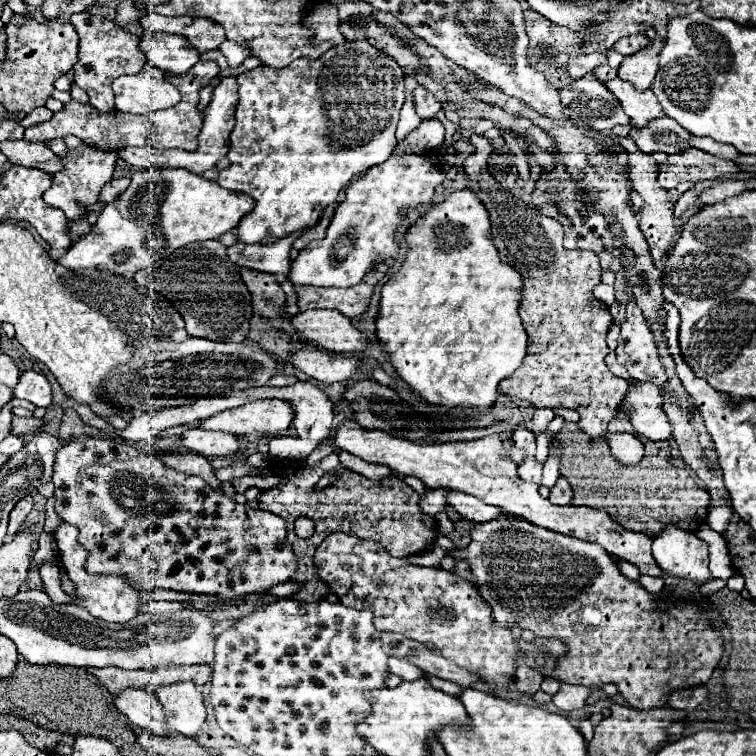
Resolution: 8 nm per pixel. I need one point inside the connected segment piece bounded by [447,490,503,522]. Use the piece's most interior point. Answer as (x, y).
(470, 508)

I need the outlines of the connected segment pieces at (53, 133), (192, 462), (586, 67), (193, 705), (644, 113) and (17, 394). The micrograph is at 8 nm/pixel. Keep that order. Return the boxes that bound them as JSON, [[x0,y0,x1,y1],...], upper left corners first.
[[25,60,219,150],[160,451,221,490],[563,52,607,78],[149,682,205,736],[603,78,663,124],[13,372,51,408]]

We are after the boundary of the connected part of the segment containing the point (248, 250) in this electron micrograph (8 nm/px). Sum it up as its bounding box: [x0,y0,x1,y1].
[227,234,299,274]

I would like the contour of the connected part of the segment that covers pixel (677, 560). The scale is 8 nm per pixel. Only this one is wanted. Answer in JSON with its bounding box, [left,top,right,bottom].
[653,526,709,582]

